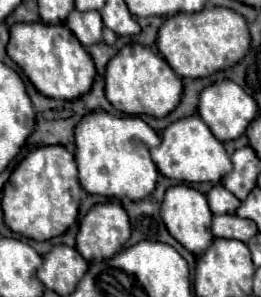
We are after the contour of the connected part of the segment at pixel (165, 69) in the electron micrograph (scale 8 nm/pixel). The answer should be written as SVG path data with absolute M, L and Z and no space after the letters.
M140 44L124 46L108 62L104 78L106 78L106 98L118 112L128 116L146 114L154 118L164 118L178 106L182 96L182 80L176 74L172 74L172 68L164 62L164 58L160 58L160 54Z

